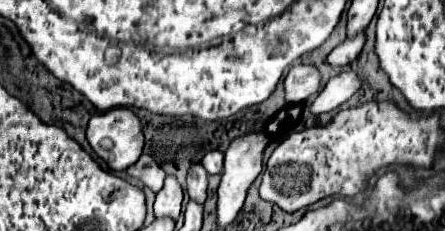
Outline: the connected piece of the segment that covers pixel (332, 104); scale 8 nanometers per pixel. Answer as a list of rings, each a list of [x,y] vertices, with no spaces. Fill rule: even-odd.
[[[343,71],[339,73],[337,77],[333,77],[323,91],[319,91],[319,95],[315,97],[315,101],[311,103],[309,111],[313,115],[321,115],[321,113],[329,113],[337,107],[341,107],[343,103],[347,103],[353,93],[361,87],[359,79],[355,73],[349,73],[349,71]]]

